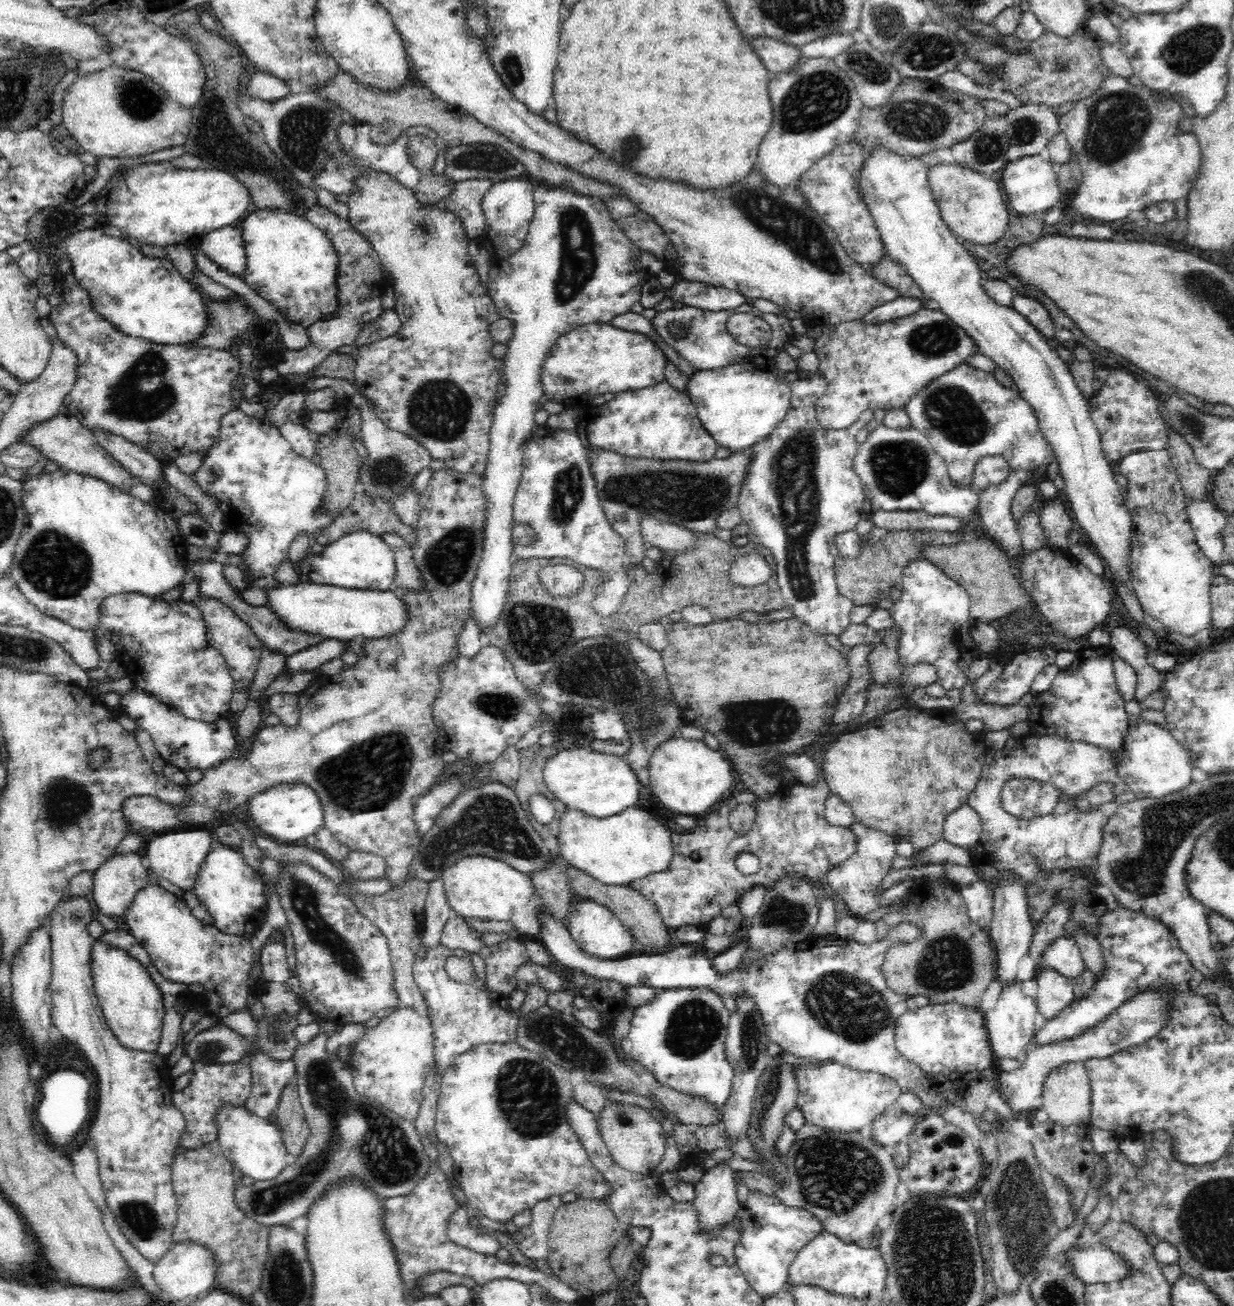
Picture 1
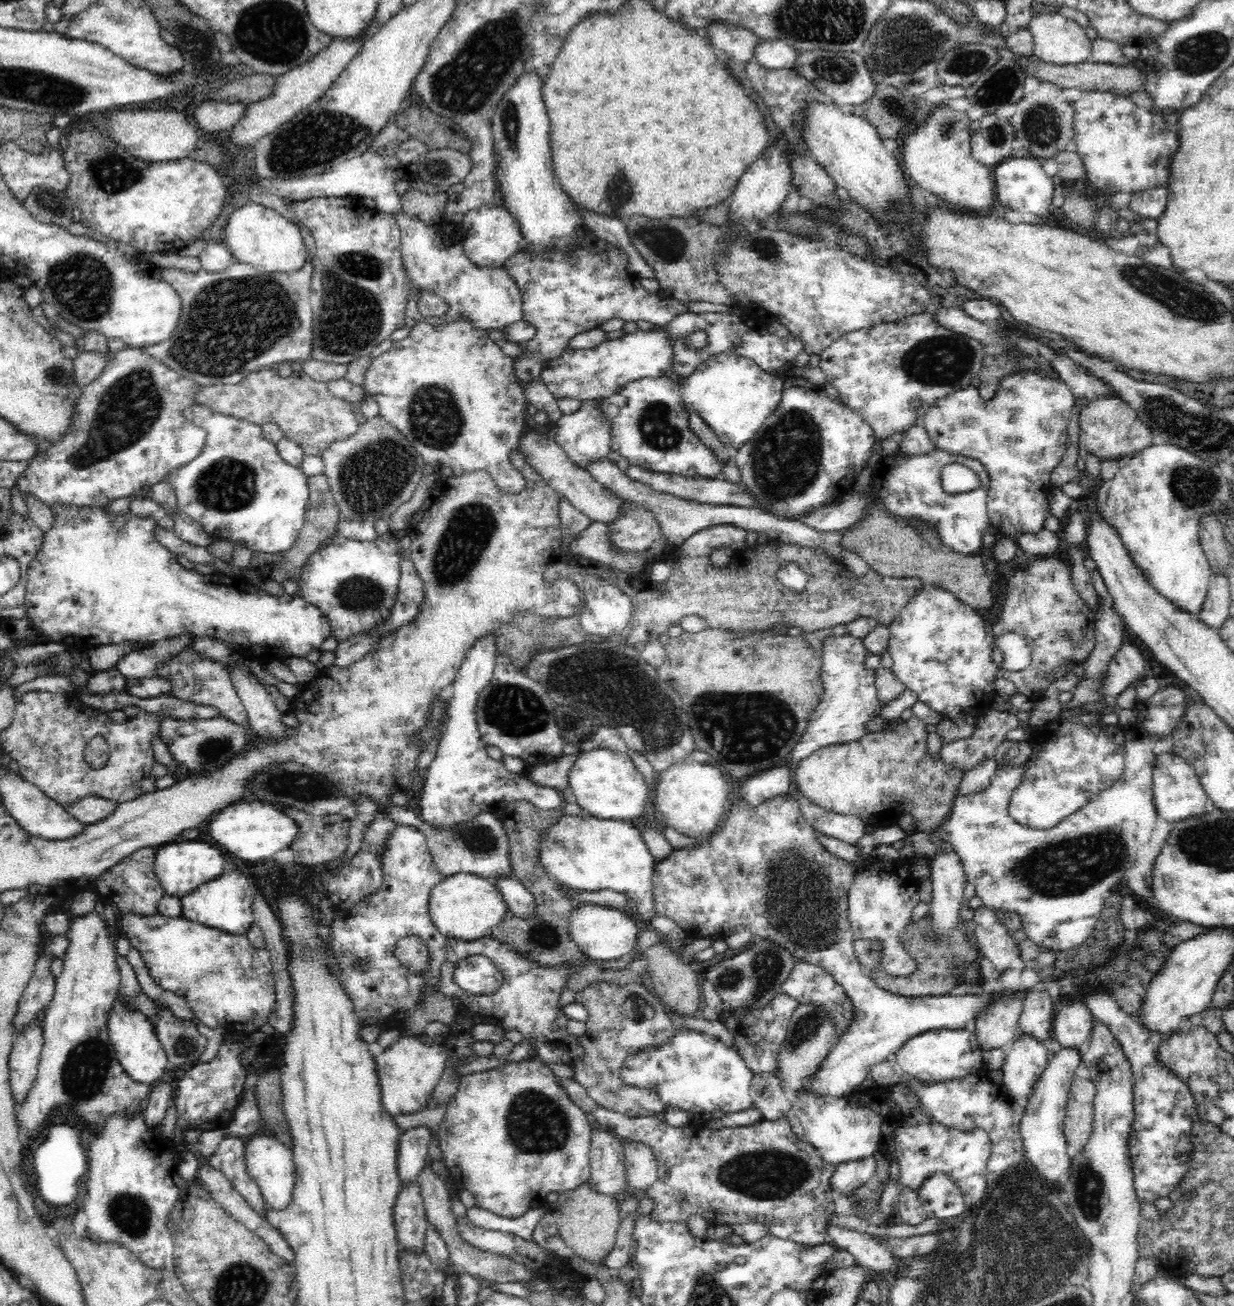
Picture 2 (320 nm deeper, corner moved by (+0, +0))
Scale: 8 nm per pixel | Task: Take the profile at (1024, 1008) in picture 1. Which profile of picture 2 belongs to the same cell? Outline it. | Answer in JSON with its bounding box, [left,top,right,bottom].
[1001,1035,1061,1101]

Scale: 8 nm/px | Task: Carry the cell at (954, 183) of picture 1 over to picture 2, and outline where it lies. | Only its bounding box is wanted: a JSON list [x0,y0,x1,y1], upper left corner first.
[897,102,994,211]

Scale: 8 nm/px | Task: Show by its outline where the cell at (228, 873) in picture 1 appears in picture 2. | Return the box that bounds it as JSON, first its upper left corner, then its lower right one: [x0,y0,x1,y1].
[181,870,256,935]

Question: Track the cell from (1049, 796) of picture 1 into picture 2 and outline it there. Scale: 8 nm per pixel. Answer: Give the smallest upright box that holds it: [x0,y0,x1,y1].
[1007,720,1126,830]

